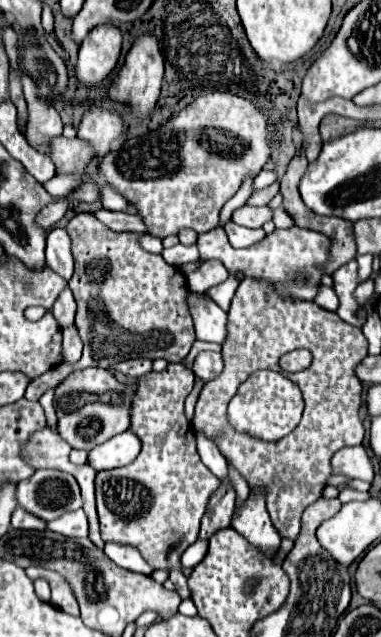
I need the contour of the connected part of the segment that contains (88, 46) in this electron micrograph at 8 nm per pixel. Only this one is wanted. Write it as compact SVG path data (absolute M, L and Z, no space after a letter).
M107 22L95 26L79 48L75 66L77 80L87 88L103 88L107 74L115 68L121 52L121 30Z

